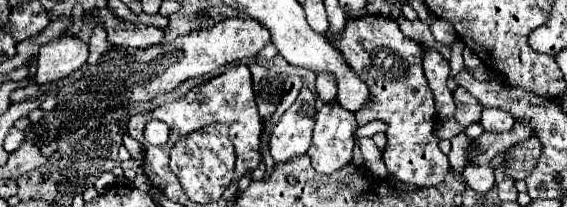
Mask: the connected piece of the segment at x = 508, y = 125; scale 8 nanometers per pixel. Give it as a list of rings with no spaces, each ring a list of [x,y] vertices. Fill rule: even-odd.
[[[484,109],[482,111],[480,125],[484,127],[484,131],[502,133],[502,131],[510,131],[512,129],[514,119],[506,111],[500,111],[500,109]]]

